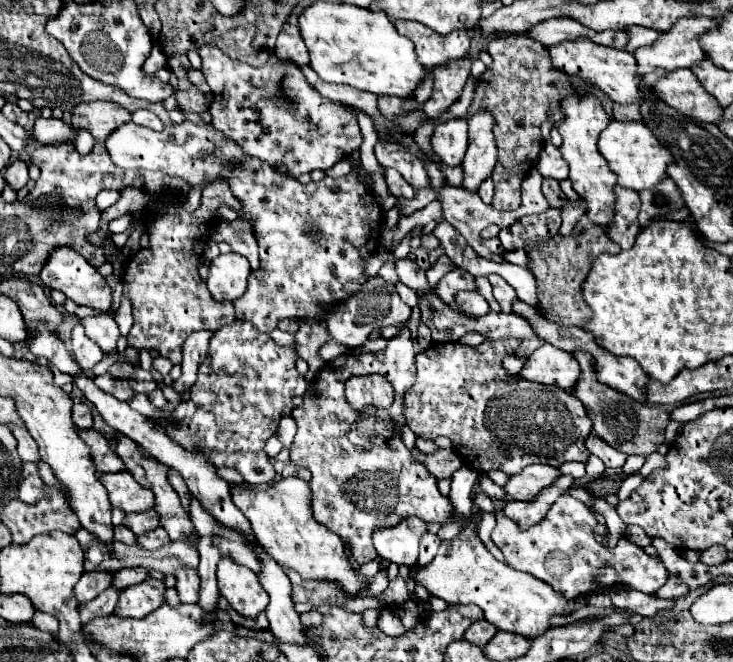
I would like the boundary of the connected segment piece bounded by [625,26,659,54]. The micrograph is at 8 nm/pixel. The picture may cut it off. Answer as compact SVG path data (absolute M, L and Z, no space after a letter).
M631 26L631 30L627 30L627 36L629 36L629 40L627 40L627 52L635 52L635 48L639 48L639 46L647 46L649 42L653 42L655 40L655 36L659 36L655 30L643 30L643 28L639 28L639 26Z

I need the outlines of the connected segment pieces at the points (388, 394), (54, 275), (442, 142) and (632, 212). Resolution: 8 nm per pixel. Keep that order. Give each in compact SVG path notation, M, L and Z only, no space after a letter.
M379 374L353 376L345 382L347 402L355 412L363 412L365 406L389 408L393 404L393 386Z
M59 248L59 250L55 250L55 254L51 254L51 260L47 260L47 264L43 266L43 270L41 270L39 276L41 276L41 280L43 280L43 284L47 288L61 290L75 304L91 306L91 308L95 308L99 312L115 316L115 310L111 306L113 304L111 288L107 286L105 278L97 272L97 268L93 268L81 254L73 252L71 248Z
M447 120L435 126L431 136L431 148L445 166L459 166L467 150L467 122Z
M617 186L617 204L615 204L615 218L613 224L607 228L609 238L619 244L623 250L629 250L639 234L639 194L635 190Z

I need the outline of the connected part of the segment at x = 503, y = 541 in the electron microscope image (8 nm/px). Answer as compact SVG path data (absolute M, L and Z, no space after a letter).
M569 494L559 496L545 518L527 530L521 530L515 520L505 516L503 510L497 510L495 518L497 526L491 532L491 540L503 552L509 566L547 582L567 600L609 588L613 584L625 584L639 592L655 594L667 582L669 572L665 564L659 558L645 554L643 548L625 538L621 538L617 548L611 550L599 542L595 536L595 516L583 502Z

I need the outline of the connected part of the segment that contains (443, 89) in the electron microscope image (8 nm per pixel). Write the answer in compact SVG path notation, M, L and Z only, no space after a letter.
M467 58L451 60L439 68L433 68L433 94L423 104L423 110L431 114L431 118L435 118L435 114L441 114L457 100L469 78L469 68L471 62Z

